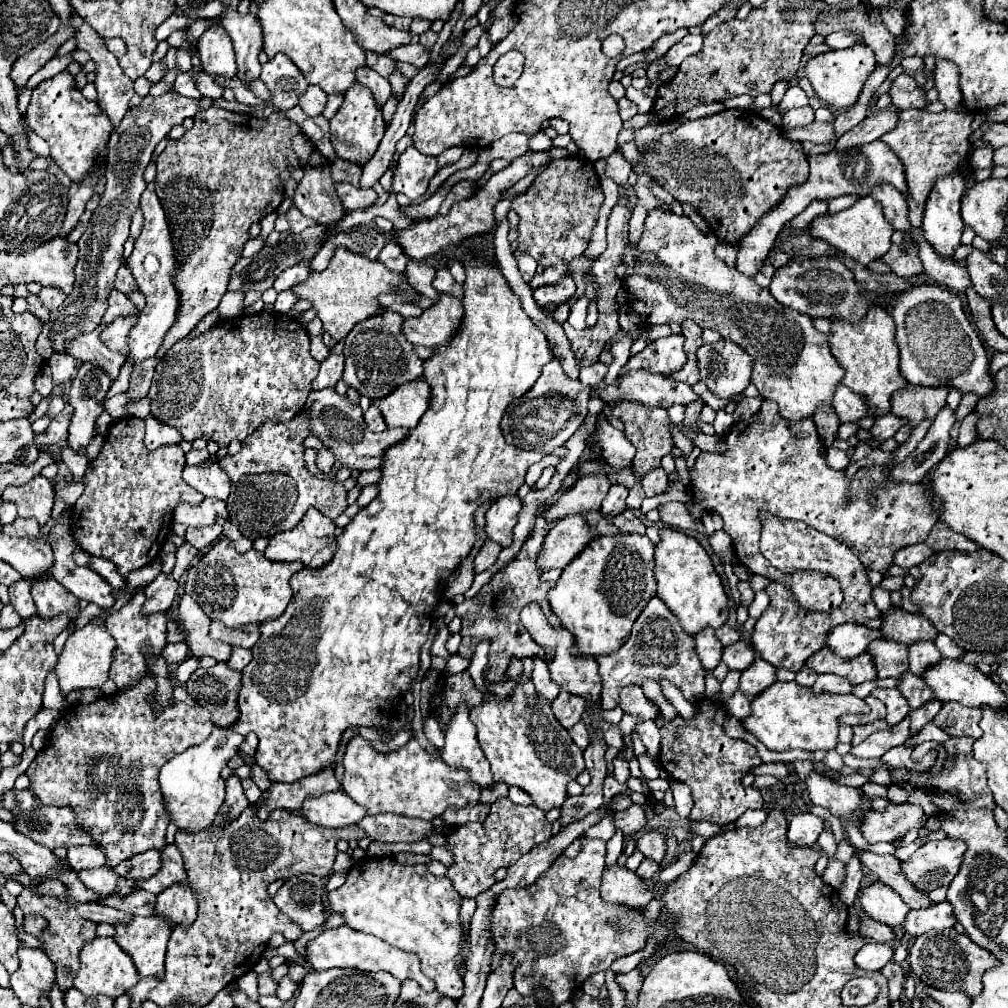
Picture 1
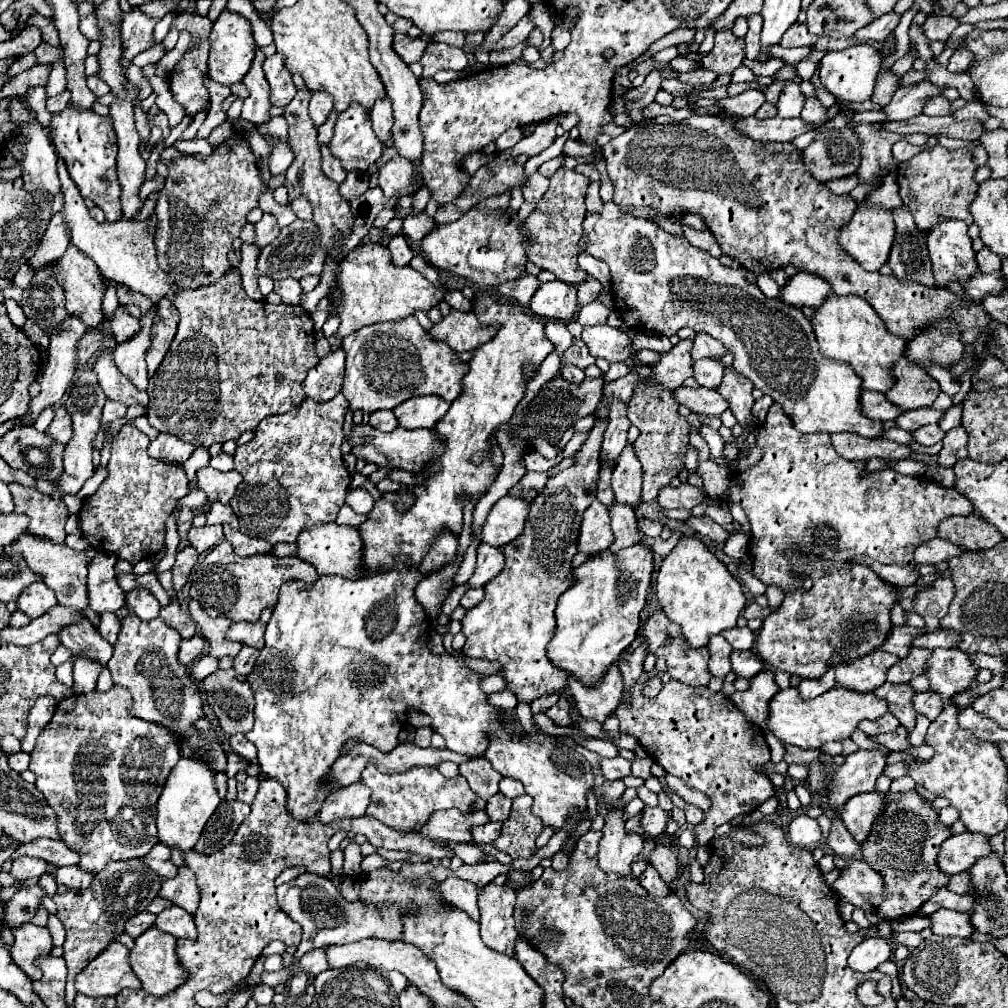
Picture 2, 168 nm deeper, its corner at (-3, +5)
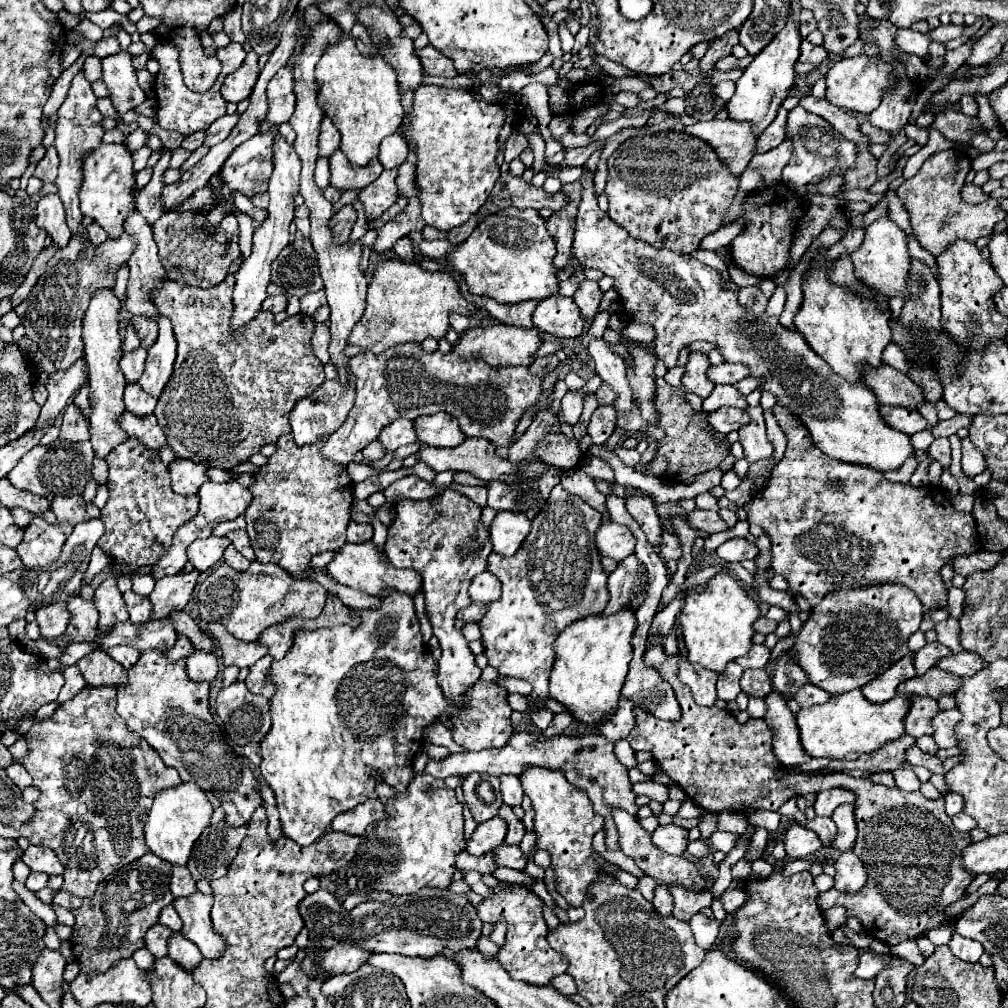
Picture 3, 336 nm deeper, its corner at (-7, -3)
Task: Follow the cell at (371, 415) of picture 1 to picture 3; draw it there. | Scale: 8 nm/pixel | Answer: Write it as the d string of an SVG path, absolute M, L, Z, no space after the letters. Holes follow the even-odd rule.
M394 420L384 428L378 436L378 442L384 446L386 452L394 452L398 446L416 442L416 432L412 428L412 420Z

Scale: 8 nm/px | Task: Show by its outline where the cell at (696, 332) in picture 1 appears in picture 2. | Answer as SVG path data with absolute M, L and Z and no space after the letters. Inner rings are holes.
M696 334L694 338L694 348L692 348L692 358L700 360L700 358L712 358L712 360L720 360L724 356L724 348L720 346L720 342L716 342L712 336L708 334Z

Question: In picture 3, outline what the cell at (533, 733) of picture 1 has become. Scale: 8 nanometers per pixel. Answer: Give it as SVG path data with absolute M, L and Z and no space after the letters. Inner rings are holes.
M528 766L518 776L518 780L524 788L524 794L532 800L538 848L544 848L552 854L558 892L570 906L580 906L586 896L586 888L596 880L596 874L602 872L600 864L592 858L592 838L598 830L602 830L604 818L594 814L588 794L584 794L582 788L570 784L562 770Z

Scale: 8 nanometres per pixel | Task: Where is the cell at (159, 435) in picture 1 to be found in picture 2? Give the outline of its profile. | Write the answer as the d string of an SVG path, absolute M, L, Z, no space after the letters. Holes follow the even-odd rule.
M160 434L148 446L148 454L152 458L164 460L166 464L184 464L190 458L192 452L194 452L192 444L188 444L184 440L178 440L172 434Z

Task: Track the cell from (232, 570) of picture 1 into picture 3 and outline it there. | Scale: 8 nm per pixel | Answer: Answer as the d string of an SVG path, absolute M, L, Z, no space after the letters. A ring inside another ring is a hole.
M253 561L244 572L238 572L222 562L218 568L210 570L198 586L200 618L204 622L220 622L230 634L246 642L254 642L264 628L290 616L316 618L322 612L326 598L328 592L322 584L292 578L284 568L278 568L278 564L258 561Z

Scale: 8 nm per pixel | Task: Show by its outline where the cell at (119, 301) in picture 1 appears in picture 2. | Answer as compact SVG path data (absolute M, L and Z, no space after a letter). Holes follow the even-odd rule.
M120 306L120 308L116 310L116 314L114 314L110 326L112 326L112 334L116 336L118 344L124 342L124 340L130 340L130 338L136 336L136 332L140 330L138 318L132 318L130 314L126 314L126 312L124 312L124 306Z

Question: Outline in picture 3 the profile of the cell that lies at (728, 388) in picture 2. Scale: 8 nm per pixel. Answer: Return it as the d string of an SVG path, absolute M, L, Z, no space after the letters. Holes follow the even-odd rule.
M746 408L750 414L750 422L740 426L740 444L744 446L744 456L752 464L760 458L770 458L772 456L772 444L766 438L766 426L764 426L764 410L758 408Z

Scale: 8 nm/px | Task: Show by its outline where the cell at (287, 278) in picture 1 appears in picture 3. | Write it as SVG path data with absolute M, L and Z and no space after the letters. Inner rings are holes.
M278 294L278 296L266 298L264 304L262 304L262 308L264 308L264 310L272 310L274 314L278 314L278 312L286 310L286 304L288 304L288 296L286 296L286 294Z

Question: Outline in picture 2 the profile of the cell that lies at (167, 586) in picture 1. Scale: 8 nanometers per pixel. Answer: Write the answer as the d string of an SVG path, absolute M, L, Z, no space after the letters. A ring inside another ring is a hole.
M146 590L126 592L126 608L140 620L152 620L160 614L160 602Z

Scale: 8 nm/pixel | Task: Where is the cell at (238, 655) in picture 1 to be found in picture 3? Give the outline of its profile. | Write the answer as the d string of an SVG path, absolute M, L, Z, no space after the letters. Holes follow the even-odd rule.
M264 656L260 658L254 666L250 666L250 674L246 678L246 686L250 692L254 694L260 694L262 688L264 688L264 682L266 682L266 676L268 676L268 668L270 668L270 662L272 662L272 656Z

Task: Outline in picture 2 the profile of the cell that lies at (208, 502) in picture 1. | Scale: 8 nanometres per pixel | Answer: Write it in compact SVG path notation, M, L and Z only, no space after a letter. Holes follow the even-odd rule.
M220 502L212 504L212 508L206 514L206 518L208 518L208 524L230 524L232 528L238 526L238 520L236 520L236 514L232 512L232 508L224 506Z

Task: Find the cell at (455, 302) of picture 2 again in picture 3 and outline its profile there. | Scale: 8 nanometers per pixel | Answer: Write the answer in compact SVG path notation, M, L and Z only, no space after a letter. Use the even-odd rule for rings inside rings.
M452 312L452 316L450 316L450 324L452 324L452 328L460 334L460 332L464 332L466 328L472 328L474 326L474 318L472 316L462 316L462 314L456 314L456 312Z

